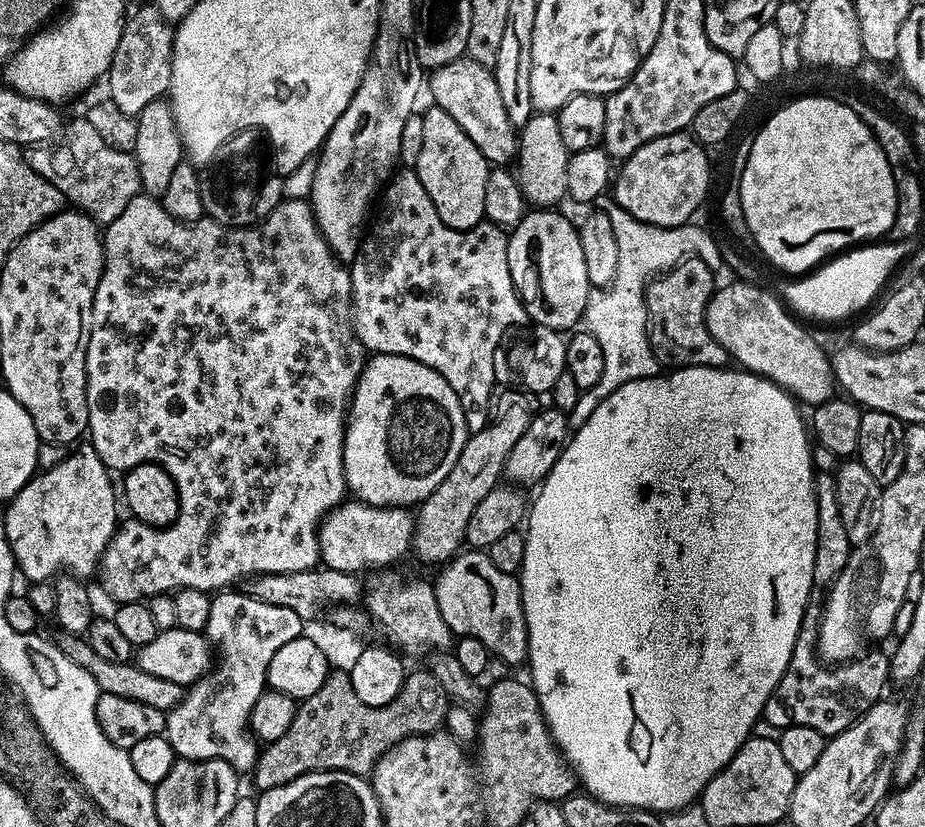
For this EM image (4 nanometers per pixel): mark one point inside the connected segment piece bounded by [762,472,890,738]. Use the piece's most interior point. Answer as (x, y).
(829, 700)

